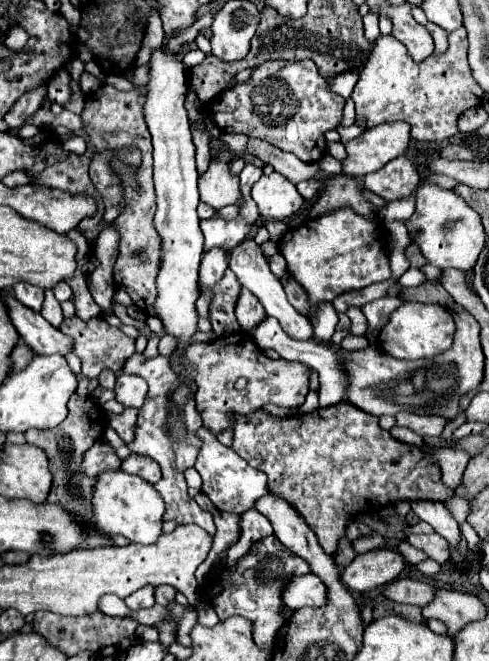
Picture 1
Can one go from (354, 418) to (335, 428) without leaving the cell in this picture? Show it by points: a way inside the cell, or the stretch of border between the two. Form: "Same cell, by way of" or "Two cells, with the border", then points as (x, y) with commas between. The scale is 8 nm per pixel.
Same cell, by way of (344, 421)

